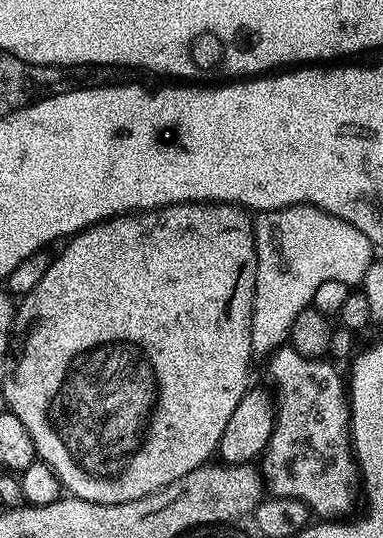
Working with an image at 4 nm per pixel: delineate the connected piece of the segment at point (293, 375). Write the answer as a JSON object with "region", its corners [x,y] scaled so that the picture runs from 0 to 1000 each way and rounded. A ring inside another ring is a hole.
{"region":[[[760,643],[721,649],[697,675],[705,695],[723,704],[723,783],[713,788],[702,831],[687,842],[687,887],[700,913],[715,922],[760,922],[786,929],[820,961],[849,970],[909,961],[901,957],[932,937],[937,872],[916,831],[916,760],[888,699],[856,667],[804,669]]]}

